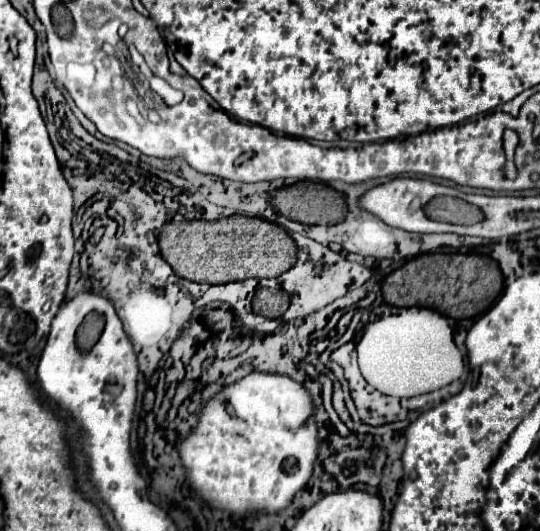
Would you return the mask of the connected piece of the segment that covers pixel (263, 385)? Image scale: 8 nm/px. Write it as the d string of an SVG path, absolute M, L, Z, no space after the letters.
M251 373L247 377L243 377L241 381L221 389L211 401L205 403L205 409L201 413L201 419L195 427L195 431L181 441L181 463L183 467L187 469L187 477L193 485L193 489L211 505L219 507L219 509L225 509L229 513L239 513L239 515L255 515L255 513L277 513L279 509L287 507L295 493L301 491L305 487L305 483L309 481L309 477L313 475L313 463L317 459L317 451L319 451L319 441L317 441L317 425L313 421L313 401L311 401L311 395L307 393L305 387L301 387L299 383L295 383L293 379L285 377L285 375L271 375L271 373Z

